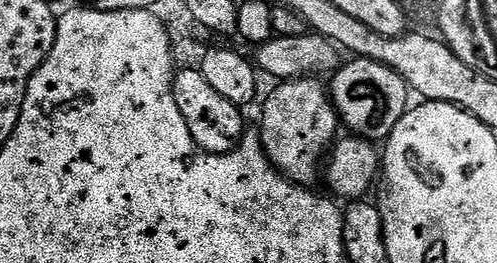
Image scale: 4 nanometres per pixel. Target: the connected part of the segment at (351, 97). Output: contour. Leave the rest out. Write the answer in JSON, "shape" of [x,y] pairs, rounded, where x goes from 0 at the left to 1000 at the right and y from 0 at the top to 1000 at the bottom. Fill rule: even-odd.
{"shape":[[[740,224],[692,236],[662,300],[662,357],[682,433],[682,464],[708,517],[740,536],[771,536],[791,506],[799,460],[823,414],[823,335],[813,300],[775,247]]]}

